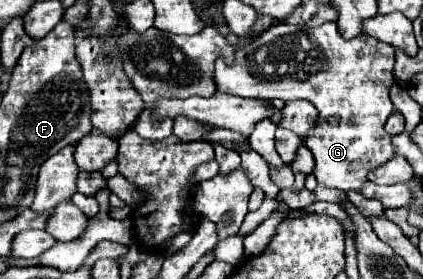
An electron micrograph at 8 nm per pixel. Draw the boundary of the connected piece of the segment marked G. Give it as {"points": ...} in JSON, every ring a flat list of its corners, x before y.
{"points":[[325,22,315,28,277,24,271,26,267,32,263,32,259,38,251,40,251,46,239,48,235,52,233,66,225,66,223,60,217,60,215,84,219,92,241,98,263,98,263,100,281,98,285,102,291,100,311,102,319,110,319,120,317,128,303,138,303,144,315,156,315,178,321,186,347,192,359,190,367,182,369,170,393,158,391,136,385,134,383,130,387,118,393,114,393,102,389,98,389,90,393,84,393,64,395,64,395,48,363,34,353,40,345,40,339,34,335,22]]}

